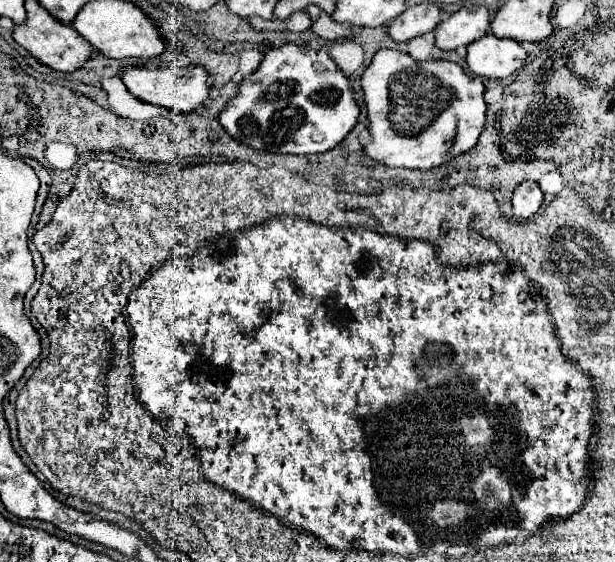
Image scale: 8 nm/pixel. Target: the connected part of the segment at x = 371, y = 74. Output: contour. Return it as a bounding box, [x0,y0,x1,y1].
[360,49,486,169]

